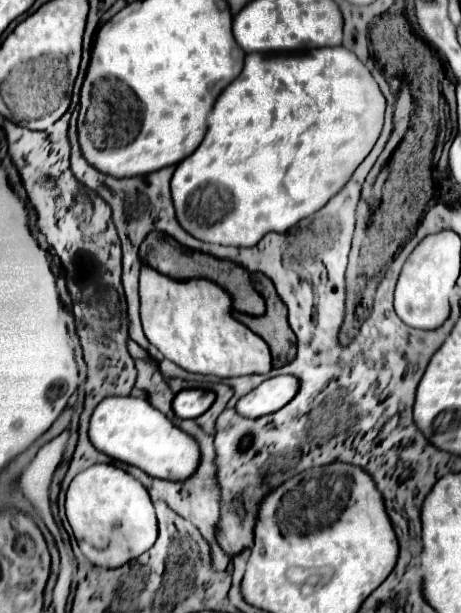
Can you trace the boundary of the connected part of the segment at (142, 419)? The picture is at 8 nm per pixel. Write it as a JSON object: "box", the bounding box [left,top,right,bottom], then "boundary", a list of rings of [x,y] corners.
{"box":[88,396,200,480],"boundary":[[[108,396],[104,398],[90,416],[88,428],[90,442],[104,454],[134,464],[150,476],[164,480],[188,478],[200,460],[198,444],[192,436],[176,428],[160,410],[154,410],[146,398],[136,396]]]}

